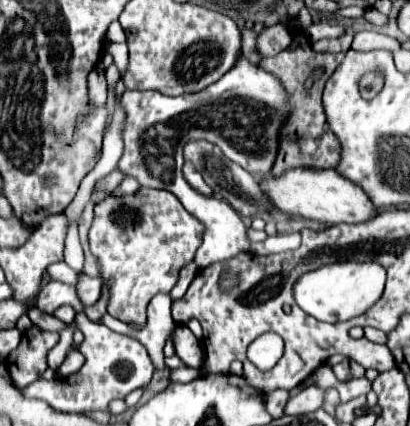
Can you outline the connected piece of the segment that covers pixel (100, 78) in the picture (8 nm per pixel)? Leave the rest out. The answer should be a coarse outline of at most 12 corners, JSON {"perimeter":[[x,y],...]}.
{"perimeter":[[91,70],[89,106],[105,106],[107,82],[103,70]]}

